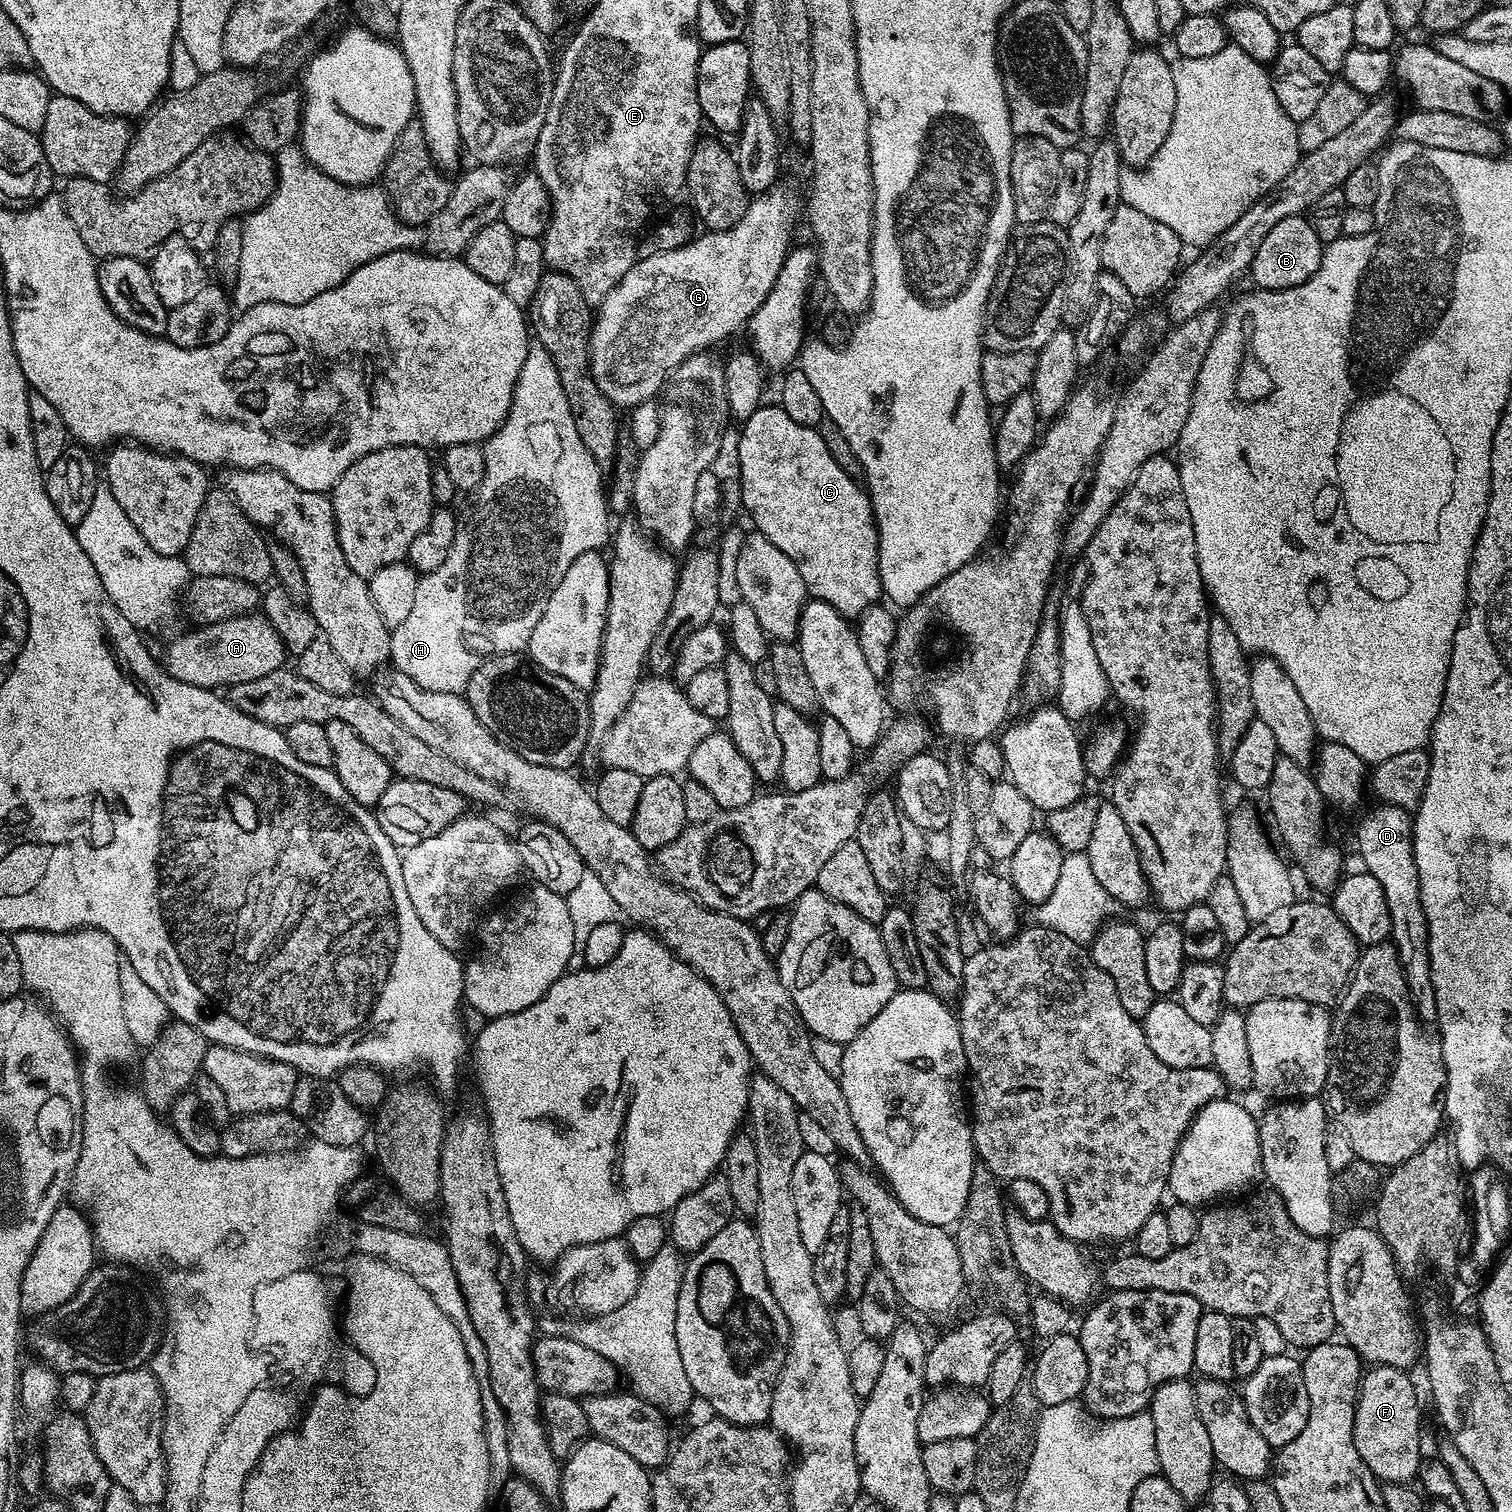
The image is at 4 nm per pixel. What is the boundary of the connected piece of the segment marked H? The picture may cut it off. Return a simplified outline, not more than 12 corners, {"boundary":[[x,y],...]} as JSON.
{"boundary":[[533,343],[468,521],[392,629],[463,693],[609,543],[602,469]]}

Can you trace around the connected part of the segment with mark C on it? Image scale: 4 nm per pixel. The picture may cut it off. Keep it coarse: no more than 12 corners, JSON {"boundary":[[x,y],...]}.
{"boundary":[[762,406],[743,511],[811,599],[882,596],[871,496],[816,428]]}

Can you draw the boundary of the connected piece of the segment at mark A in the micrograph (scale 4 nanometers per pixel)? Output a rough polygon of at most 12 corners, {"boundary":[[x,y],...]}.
{"boundary":[[262,614],[176,636],[162,667],[224,690],[285,667]]}

